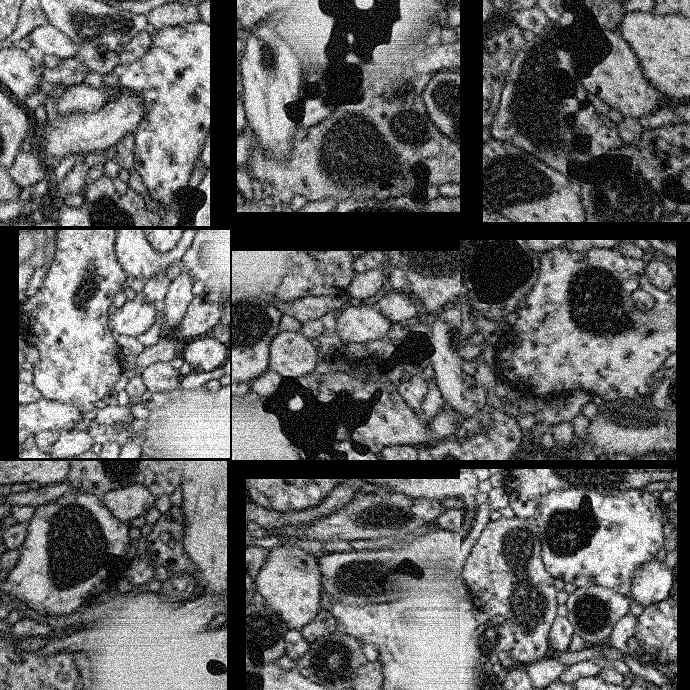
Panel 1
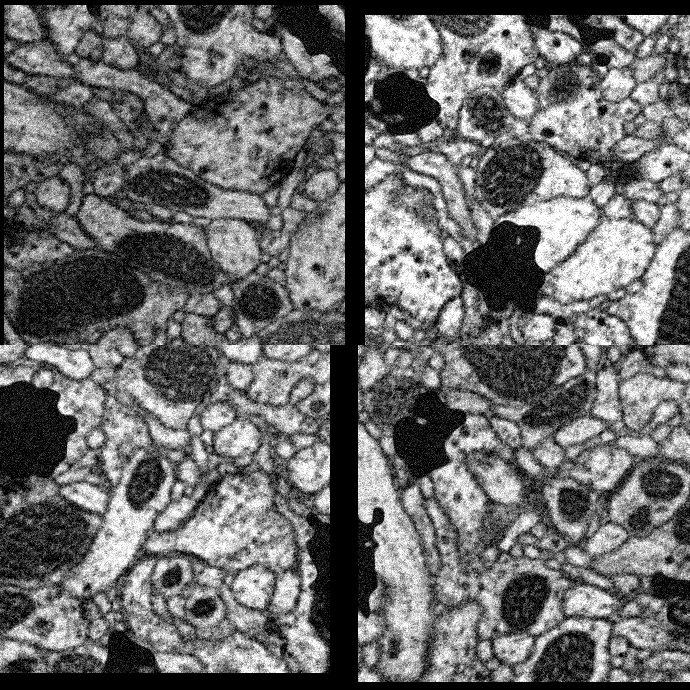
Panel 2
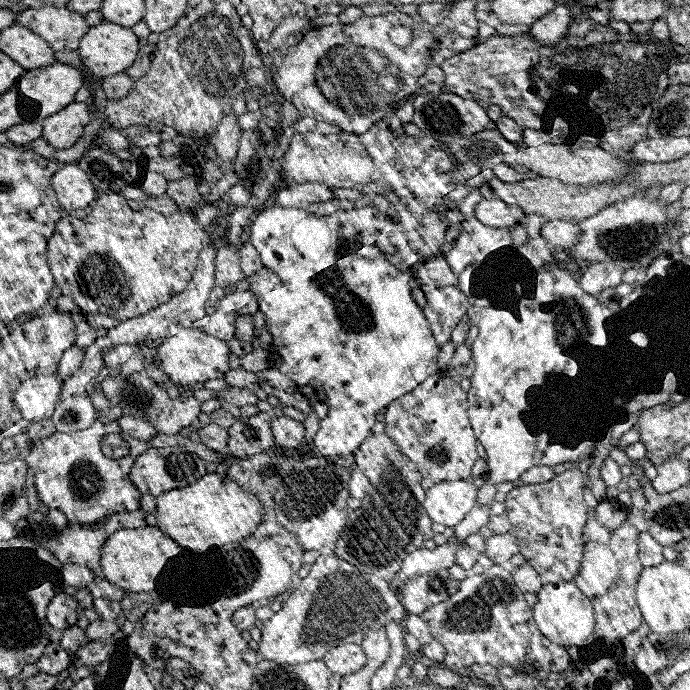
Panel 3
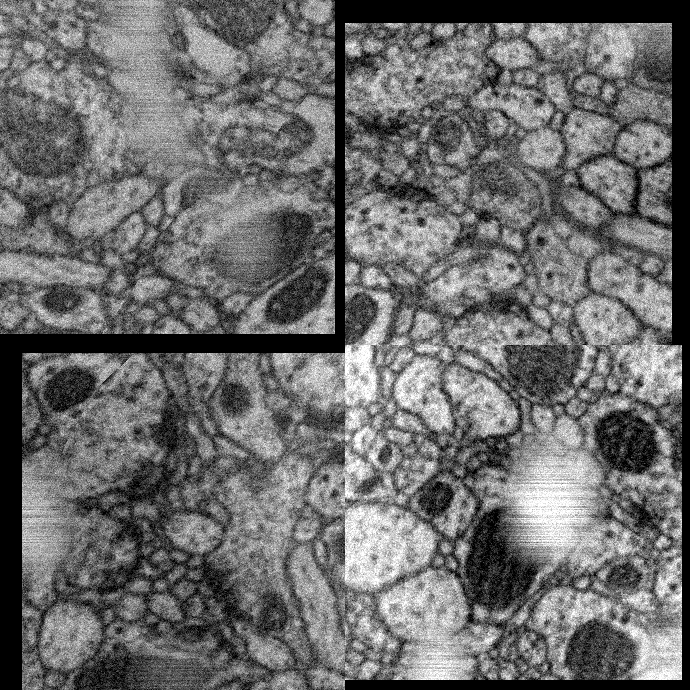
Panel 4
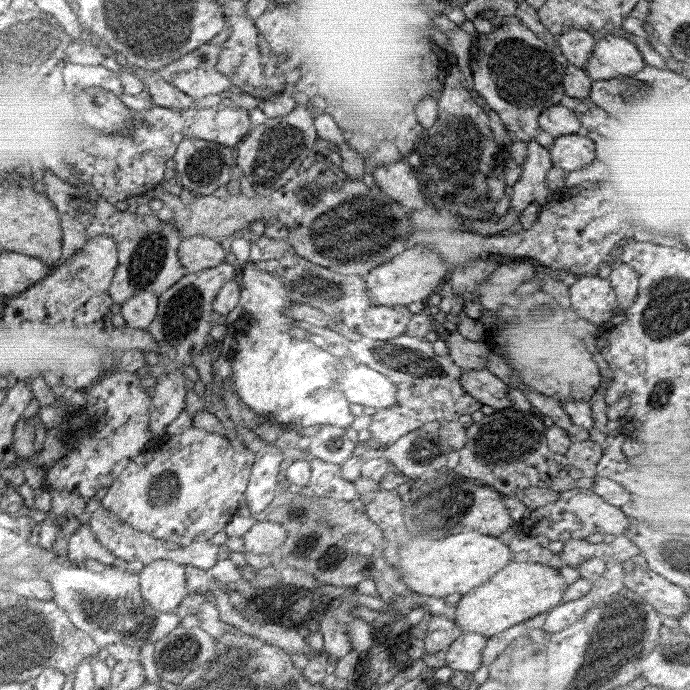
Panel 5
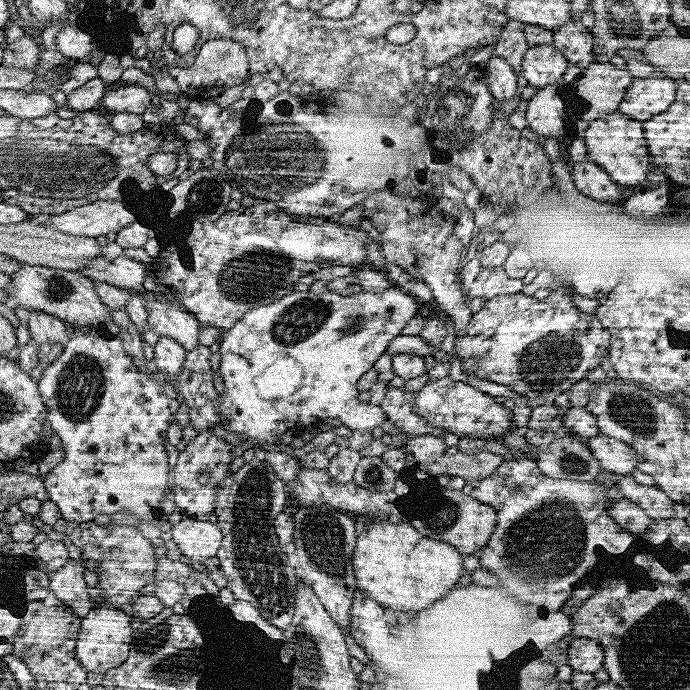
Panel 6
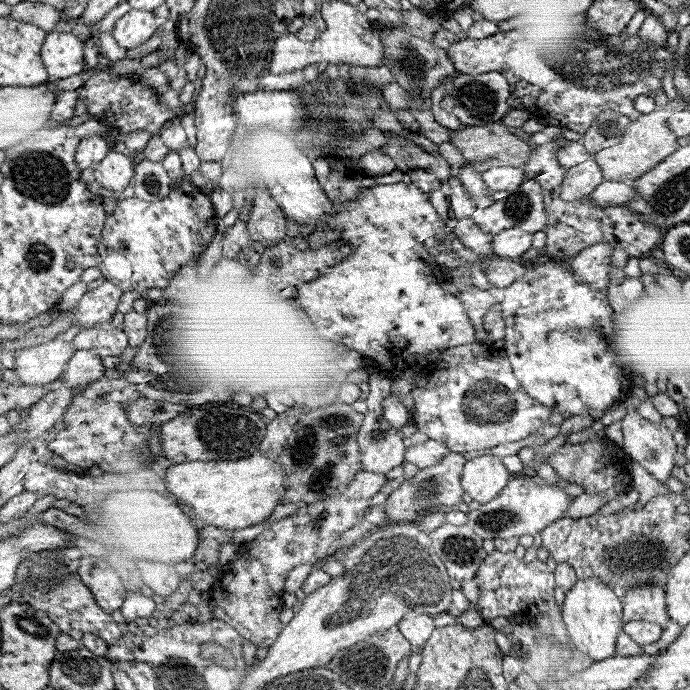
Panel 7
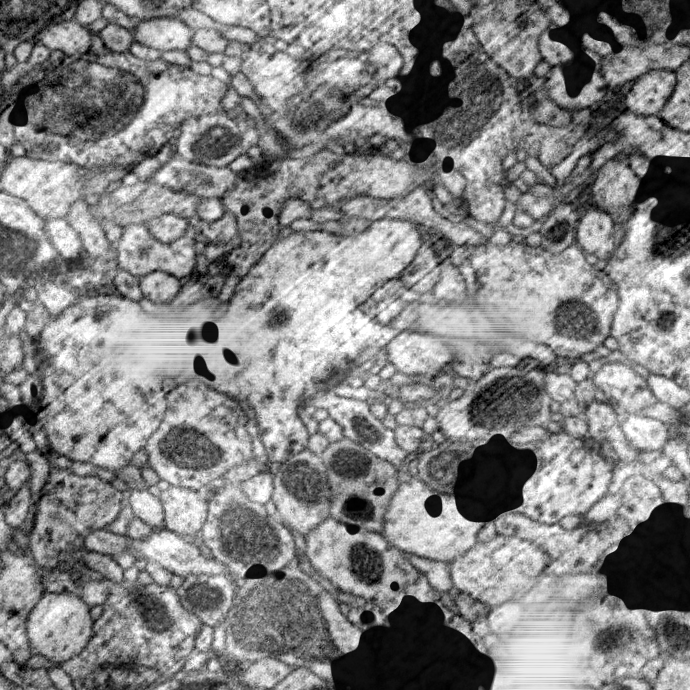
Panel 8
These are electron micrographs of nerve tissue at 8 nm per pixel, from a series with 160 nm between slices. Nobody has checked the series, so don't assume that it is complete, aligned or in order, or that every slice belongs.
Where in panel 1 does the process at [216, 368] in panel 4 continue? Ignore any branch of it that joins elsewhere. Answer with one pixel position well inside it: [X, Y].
[132, 502]

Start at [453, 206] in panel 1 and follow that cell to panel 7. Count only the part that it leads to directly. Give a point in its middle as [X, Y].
[499, 179]

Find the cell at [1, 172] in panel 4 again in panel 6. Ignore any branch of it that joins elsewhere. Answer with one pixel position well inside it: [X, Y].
[56, 170]

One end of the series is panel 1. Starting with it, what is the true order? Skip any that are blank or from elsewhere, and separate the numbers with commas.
1, 2, 5, 7, 8, 3, 6, 4

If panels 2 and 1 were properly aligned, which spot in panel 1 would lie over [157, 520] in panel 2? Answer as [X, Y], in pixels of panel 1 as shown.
[256, 130]

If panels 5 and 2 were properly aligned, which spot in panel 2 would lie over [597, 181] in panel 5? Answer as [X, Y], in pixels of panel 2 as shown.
[253, 468]

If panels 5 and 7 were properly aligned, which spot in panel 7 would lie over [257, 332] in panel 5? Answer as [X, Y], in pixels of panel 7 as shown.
[395, 261]

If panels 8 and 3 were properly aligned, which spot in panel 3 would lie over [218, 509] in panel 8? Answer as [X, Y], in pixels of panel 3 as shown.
[412, 508]

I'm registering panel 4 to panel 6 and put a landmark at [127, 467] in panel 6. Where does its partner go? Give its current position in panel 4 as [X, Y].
[124, 447]

